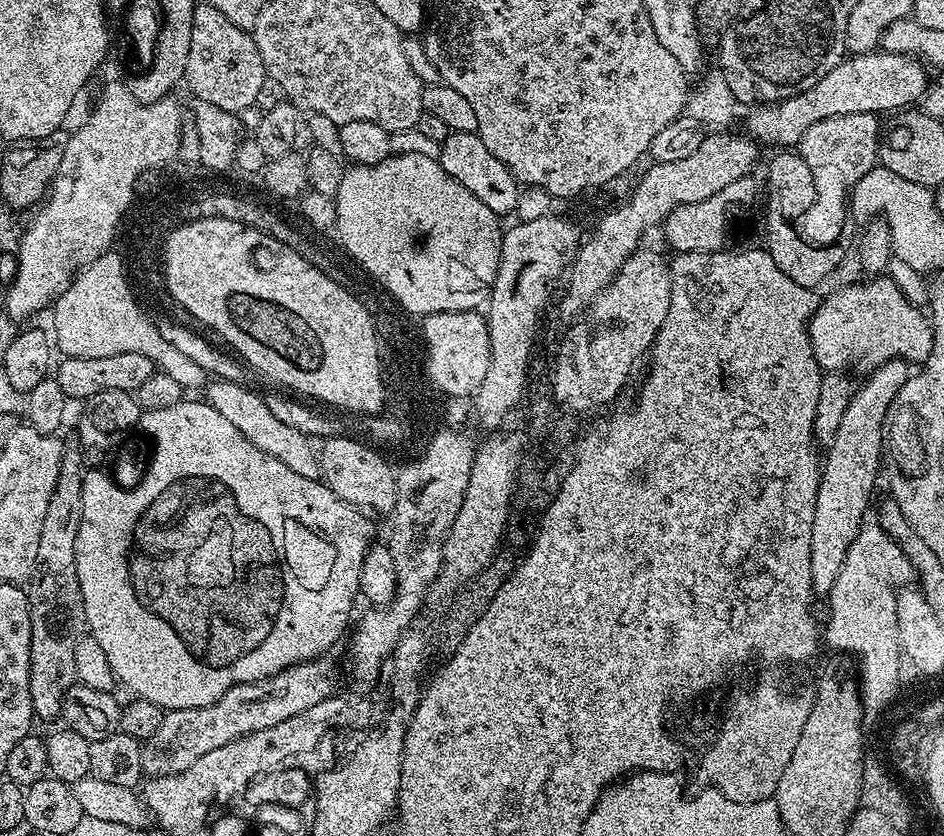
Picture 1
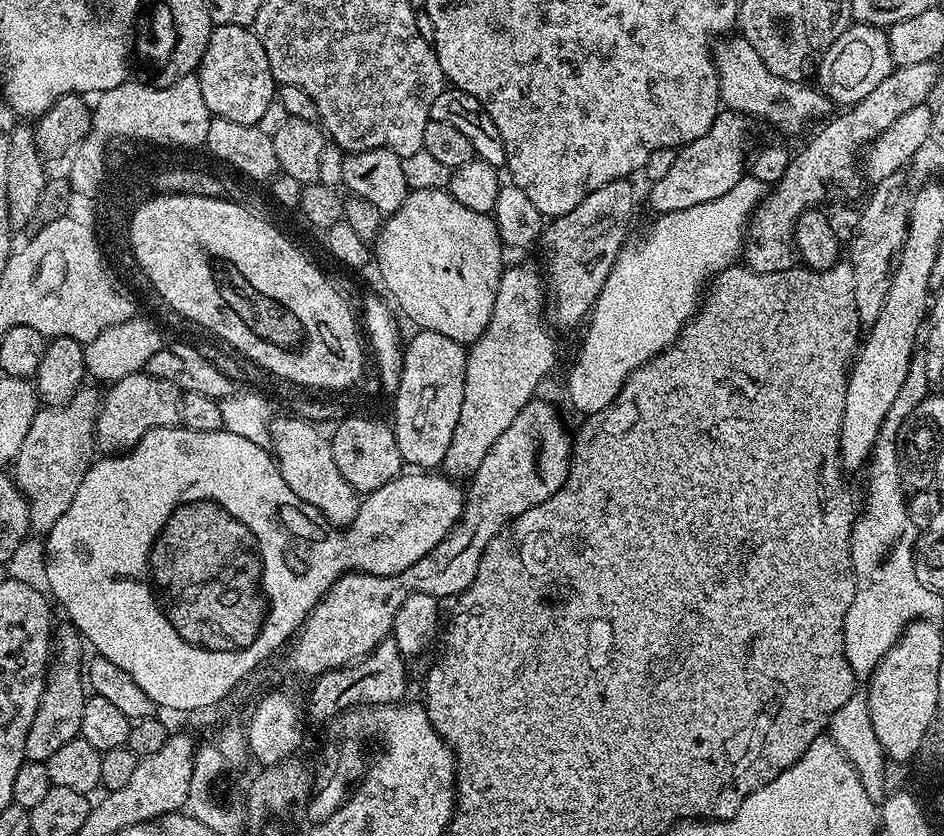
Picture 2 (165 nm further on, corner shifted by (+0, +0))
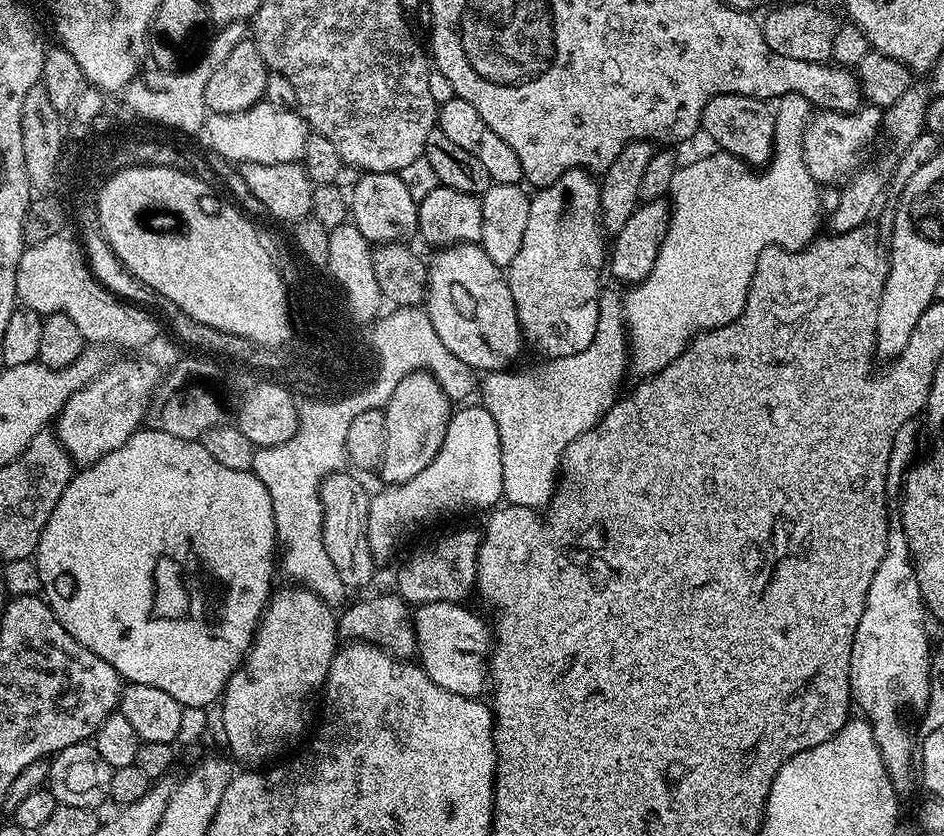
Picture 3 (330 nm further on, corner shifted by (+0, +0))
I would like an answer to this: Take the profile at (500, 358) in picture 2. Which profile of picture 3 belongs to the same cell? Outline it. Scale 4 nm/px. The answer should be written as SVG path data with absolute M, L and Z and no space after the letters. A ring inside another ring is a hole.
M575 168L562 174L562 178L553 184L543 185L537 192L540 193L531 197L530 218L526 218L522 247L514 262L508 264L506 279L525 341L540 352L548 352L544 354L552 358L578 354L578 350L586 350L586 346L594 342L594 330L598 330L600 271L606 268L606 232L600 218L600 184L593 173Z

